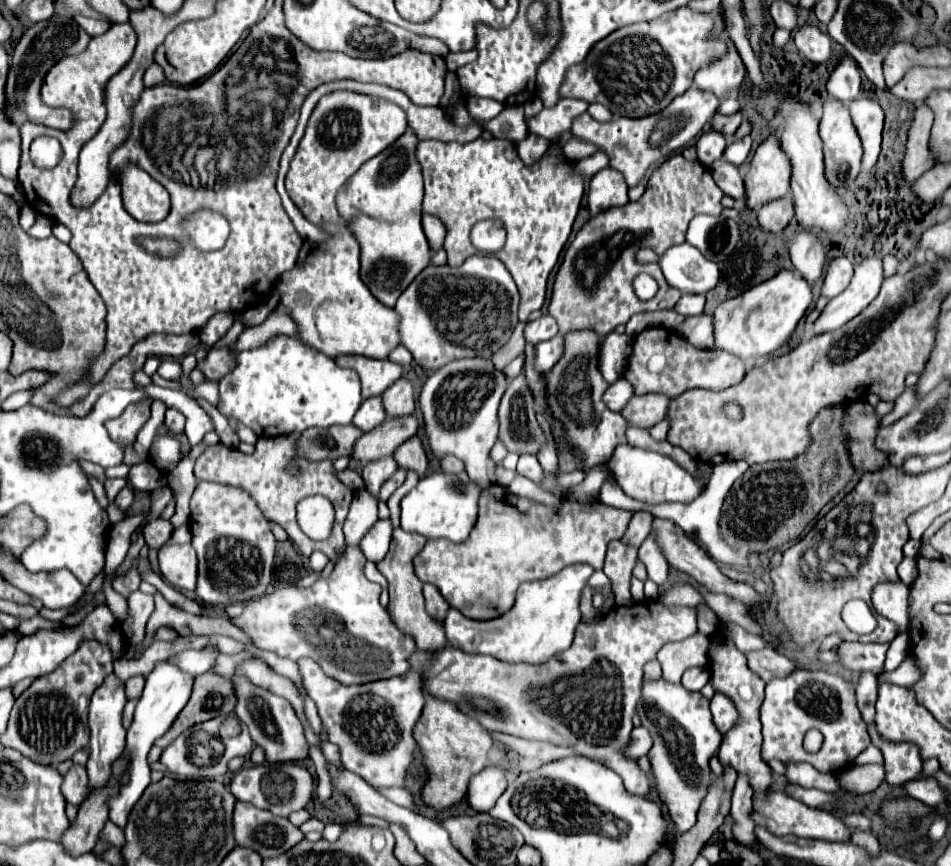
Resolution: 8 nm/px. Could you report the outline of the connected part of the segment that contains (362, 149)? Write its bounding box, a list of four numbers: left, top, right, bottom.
[285,91,407,225]

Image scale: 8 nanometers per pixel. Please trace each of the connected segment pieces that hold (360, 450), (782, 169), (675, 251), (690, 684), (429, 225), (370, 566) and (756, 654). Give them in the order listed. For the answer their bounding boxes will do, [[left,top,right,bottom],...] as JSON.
[[353,415,419,463],[745,135,791,209],[636,243,721,293],[683,667,709,691],[423,213,447,251],[363,563,387,587],[745,647,795,681]]

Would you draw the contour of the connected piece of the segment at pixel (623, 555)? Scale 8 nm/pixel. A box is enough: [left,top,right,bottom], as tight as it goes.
[603,539,637,605]

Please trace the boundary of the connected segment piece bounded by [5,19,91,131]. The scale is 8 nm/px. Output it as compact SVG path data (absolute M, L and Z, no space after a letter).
M67 19L67 25L49 25L49 23L37 23L25 29L19 43L15 45L15 51L11 55L11 67L5 83L5 113L11 123L21 127L27 121L43 123L47 127L65 129L69 131L75 125L73 113L69 109L53 109L45 103L41 103L41 85L47 75L47 71L67 55L79 55L85 51L87 43L91 41L91 35L81 29L73 19Z

